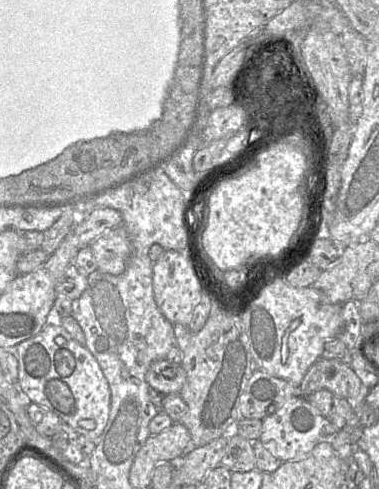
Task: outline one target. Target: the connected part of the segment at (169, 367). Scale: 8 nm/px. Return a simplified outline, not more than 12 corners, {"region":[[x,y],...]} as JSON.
{"region":[[154,361],[149,386],[162,394],[179,394],[186,382],[181,364]]}

